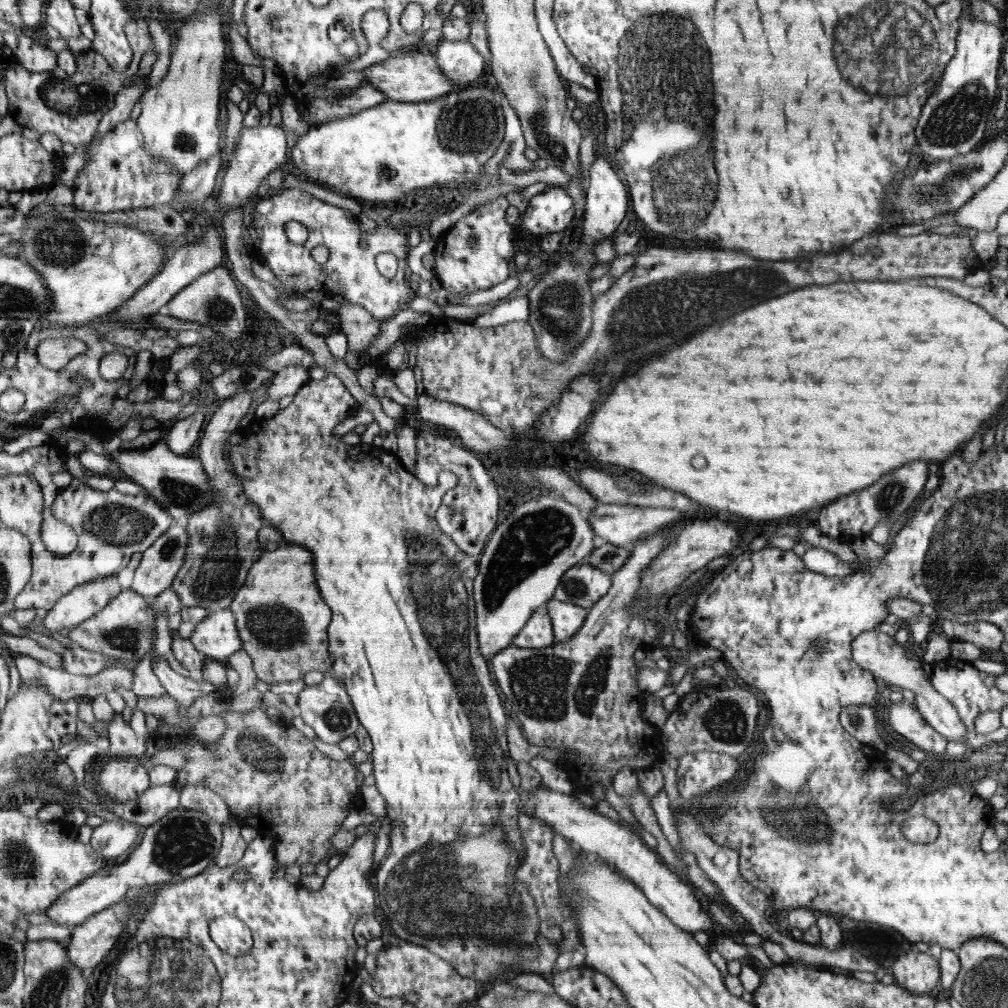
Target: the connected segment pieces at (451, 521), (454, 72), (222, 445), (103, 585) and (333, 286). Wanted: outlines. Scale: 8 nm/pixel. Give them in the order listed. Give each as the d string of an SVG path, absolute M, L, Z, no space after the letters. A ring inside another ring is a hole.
M420 431L416 437L416 478L436 488L440 472L452 472L458 483L444 494L436 512L438 527L464 554L480 561L486 542L498 524L500 494L487 467L468 448L456 446L450 438L436 432Z
M442 40L436 44L434 56L437 60L442 75L451 81L456 90L469 88L470 84L476 80L484 68L484 58L468 41L451 42Z
M237 392L218 402L215 413L205 426L198 458L210 478L213 502L190 514L184 524L188 547L181 570L170 585L174 594L178 594L182 607L206 608L209 614L230 607L236 593L244 586L250 568L259 562L265 551L258 541L258 532L264 526L260 510L244 495L240 478L227 460L229 436L239 430L241 419L255 406L252 403L253 393Z
M116 575L78 585L48 611L43 624L52 633L65 633L83 620L94 617L108 604L108 600L120 594L120 590L122 586Z
M286 189L280 195L255 202L253 209L251 224L259 235L260 243L249 251L250 256L268 264L276 279L280 280L281 286L276 287L278 296L283 293L292 299L306 297L312 302L312 308L320 311L319 319L312 326L317 335L326 336L329 330L330 322L321 319L321 312L337 315L344 306L362 306L374 318L385 322L400 311L402 304L410 303L409 283L406 282L406 235L380 226L376 230L364 232L362 236L354 214L326 204L306 191ZM290 220L297 220L306 226L308 239L304 244L288 240L284 225ZM316 246L326 246L329 250L328 260L323 264L314 261L310 255ZM382 253L392 253L398 257L396 276L386 278L380 274L376 256Z

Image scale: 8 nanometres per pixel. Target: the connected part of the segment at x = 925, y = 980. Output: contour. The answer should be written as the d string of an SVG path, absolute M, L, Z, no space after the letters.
M913 950L898 958L890 974L895 984L912 993L928 994L941 981L939 960L930 955Z

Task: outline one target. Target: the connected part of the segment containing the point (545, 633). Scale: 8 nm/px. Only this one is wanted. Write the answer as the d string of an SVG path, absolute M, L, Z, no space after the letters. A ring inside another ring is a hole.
M546 605L537 609L528 625L513 639L513 645L521 648L548 648L556 643L553 621Z

